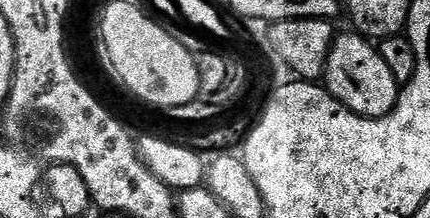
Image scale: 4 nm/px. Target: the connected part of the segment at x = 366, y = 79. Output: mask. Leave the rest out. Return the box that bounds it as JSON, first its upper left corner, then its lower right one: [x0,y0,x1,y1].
[324,31,399,117]

